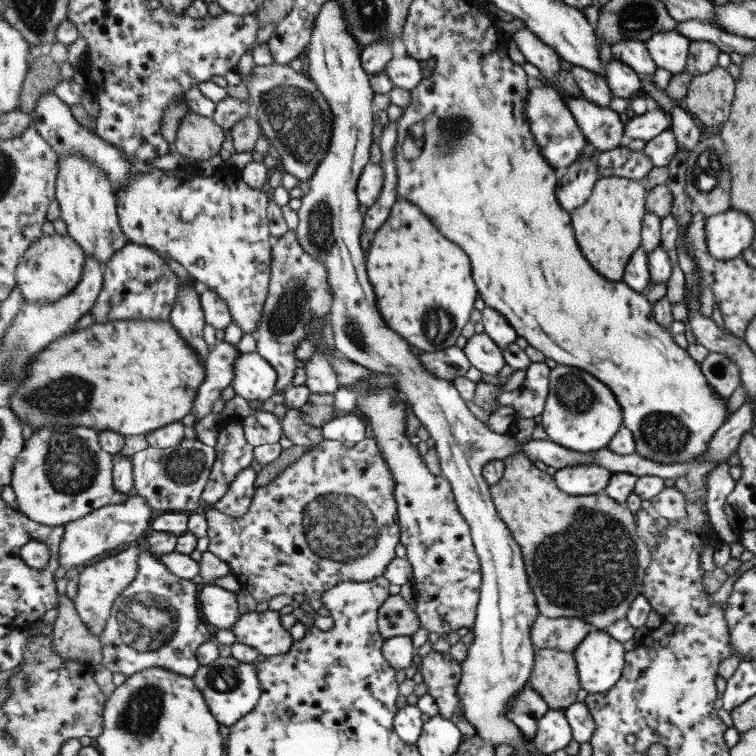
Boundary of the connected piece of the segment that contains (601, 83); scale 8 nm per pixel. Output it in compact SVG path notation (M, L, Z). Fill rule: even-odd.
M572 66L570 72L572 77L577 80L577 84L583 91L583 96L592 103L602 107L609 107L614 98L614 92L611 90L608 79L594 74L581 66Z

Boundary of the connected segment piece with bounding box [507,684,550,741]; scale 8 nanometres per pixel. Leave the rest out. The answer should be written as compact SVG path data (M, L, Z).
M529 684L511 701L507 718L517 724L525 740L533 741L537 736L539 719L549 711L549 703L545 697Z

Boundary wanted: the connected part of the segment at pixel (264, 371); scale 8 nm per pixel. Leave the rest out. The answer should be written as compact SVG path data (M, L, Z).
M255 351L243 353L238 357L232 386L235 393L245 400L263 402L275 394L277 380L277 369L261 353Z

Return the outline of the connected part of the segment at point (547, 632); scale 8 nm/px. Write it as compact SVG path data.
M541 613L535 619L531 636L537 648L574 652L598 628L581 618L549 618Z

